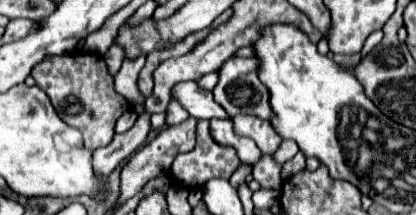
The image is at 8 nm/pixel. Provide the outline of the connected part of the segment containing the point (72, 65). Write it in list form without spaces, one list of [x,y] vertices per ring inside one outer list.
[[[74,51],[58,57],[46,57],[34,65],[32,77],[36,79],[36,85],[46,91],[64,121],[82,131],[84,147],[90,151],[112,141],[118,117],[130,109],[130,101],[114,91],[114,77],[110,75],[104,57],[98,53]]]

